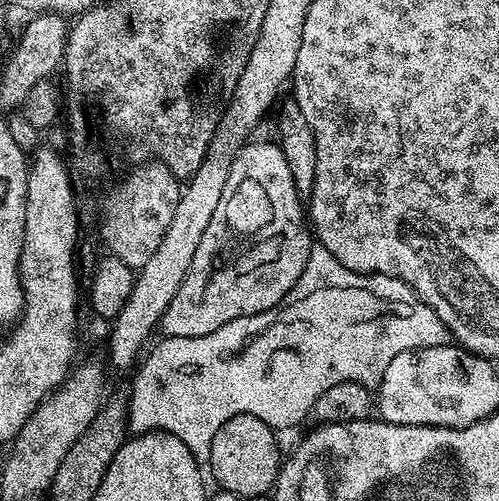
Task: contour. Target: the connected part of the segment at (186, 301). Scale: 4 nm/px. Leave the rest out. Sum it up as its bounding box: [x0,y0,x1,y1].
[161,142,309,337]

